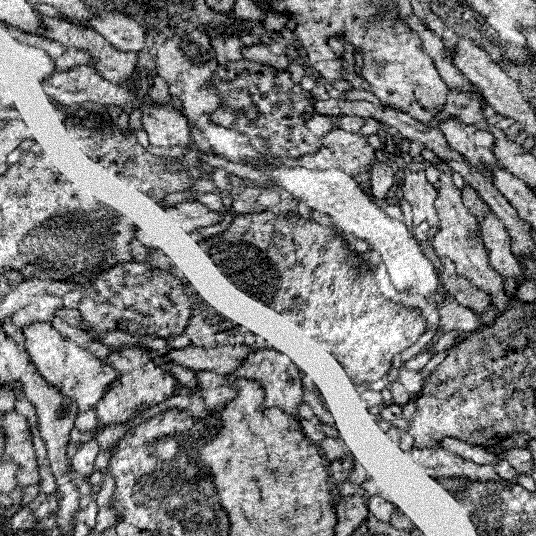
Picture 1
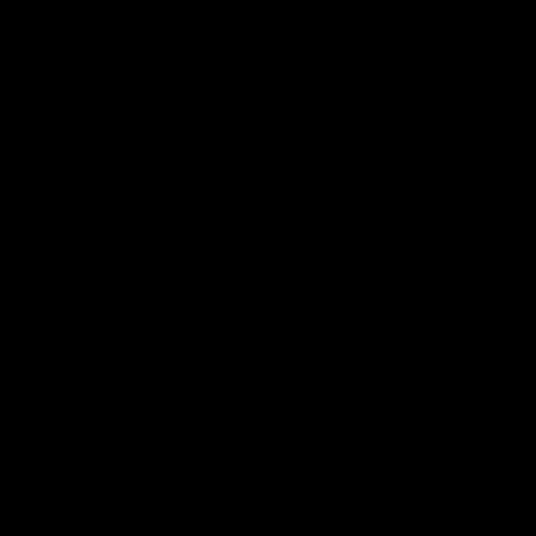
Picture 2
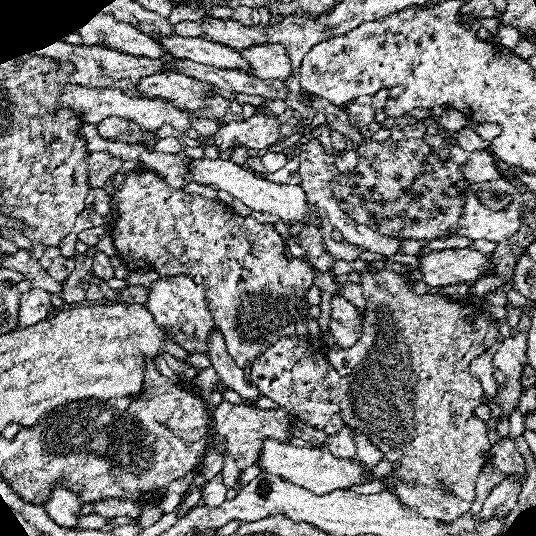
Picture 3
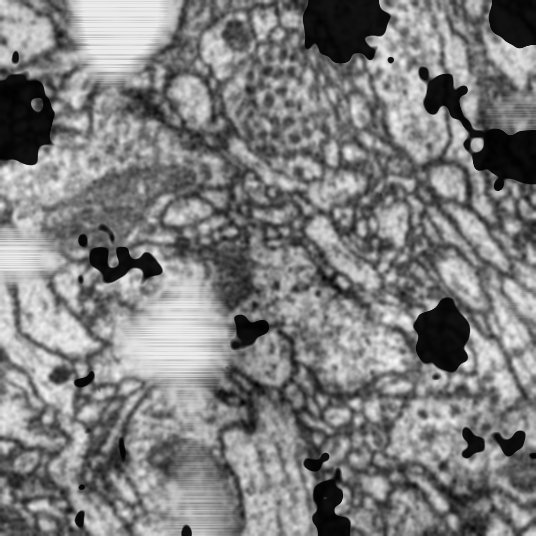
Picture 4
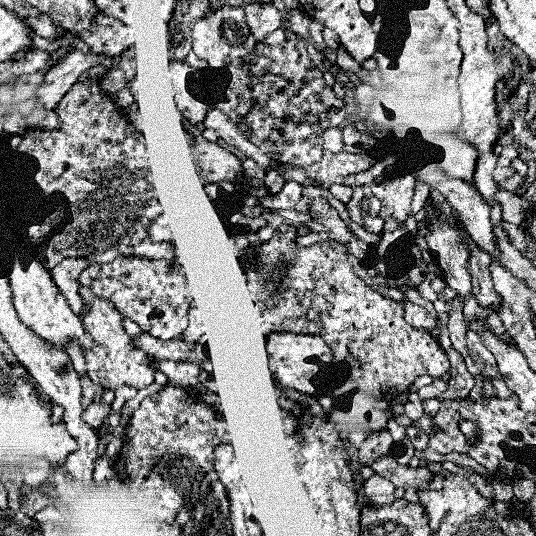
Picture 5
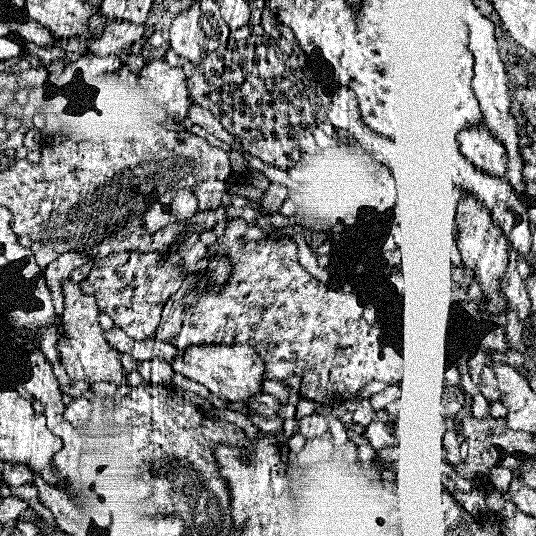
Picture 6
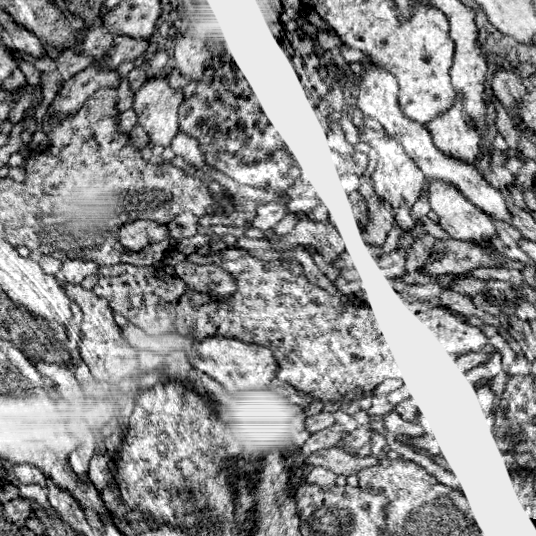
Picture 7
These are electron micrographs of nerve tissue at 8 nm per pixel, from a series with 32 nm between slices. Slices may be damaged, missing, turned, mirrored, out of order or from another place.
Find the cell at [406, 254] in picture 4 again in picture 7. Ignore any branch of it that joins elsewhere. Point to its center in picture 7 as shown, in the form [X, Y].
[399, 180]

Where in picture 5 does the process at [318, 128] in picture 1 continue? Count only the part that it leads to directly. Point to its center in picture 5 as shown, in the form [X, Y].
[333, 141]

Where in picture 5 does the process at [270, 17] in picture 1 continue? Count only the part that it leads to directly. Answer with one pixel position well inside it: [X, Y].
[316, 27]

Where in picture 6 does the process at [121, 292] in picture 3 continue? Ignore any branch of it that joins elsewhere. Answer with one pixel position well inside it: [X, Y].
[265, 405]

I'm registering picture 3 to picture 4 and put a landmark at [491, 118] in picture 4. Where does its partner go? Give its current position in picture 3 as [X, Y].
[316, 0]

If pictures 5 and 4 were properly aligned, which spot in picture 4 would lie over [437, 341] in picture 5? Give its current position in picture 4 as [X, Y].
[410, 338]

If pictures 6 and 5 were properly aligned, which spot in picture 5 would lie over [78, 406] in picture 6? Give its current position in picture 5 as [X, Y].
[99, 409]

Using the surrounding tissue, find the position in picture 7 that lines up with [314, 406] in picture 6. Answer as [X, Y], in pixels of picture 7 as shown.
[325, 404]

